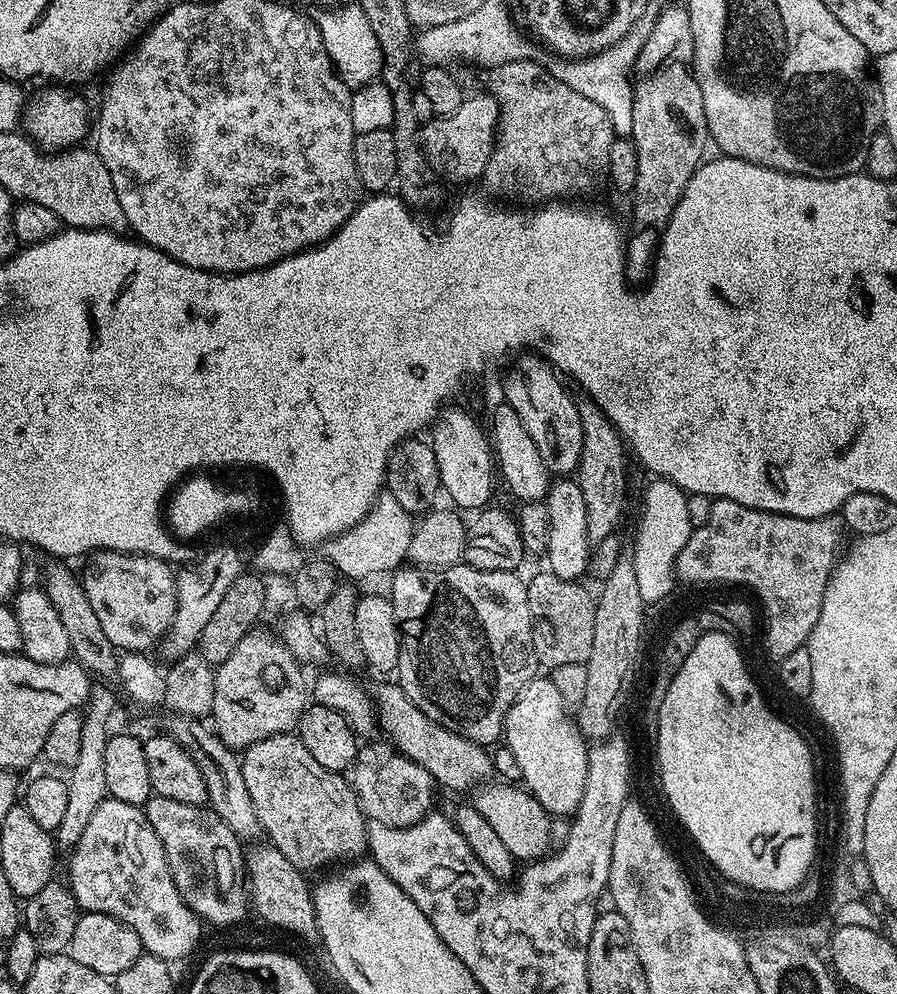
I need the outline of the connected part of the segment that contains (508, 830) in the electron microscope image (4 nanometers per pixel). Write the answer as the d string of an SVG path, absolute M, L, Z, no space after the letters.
M512 782L485 783L475 789L474 803L478 814L494 826L498 838L506 842L506 850L520 862L535 862L549 851L552 816L532 797L532 793Z

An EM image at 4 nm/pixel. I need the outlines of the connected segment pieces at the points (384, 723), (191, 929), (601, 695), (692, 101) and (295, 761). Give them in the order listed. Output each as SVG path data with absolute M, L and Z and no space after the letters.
M399 683L378 685L374 688L374 700L378 705L379 727L382 732L384 728L391 745L403 756L408 756L418 766L425 768L441 789L453 788L456 792L463 788L472 790L483 785L493 775L492 758L485 745L470 742L446 730L446 726L426 718L426 714L422 714L422 710L410 702Z
M111 798L104 799L98 810L94 810L90 822L86 822L86 830L82 830L82 838L78 838L76 845L70 849L69 856L72 857L68 860L66 884L84 912L110 914L130 926L134 934L138 934L141 949L149 956L175 962L195 950L200 940L202 921L181 898L168 865L166 850L144 816L143 807Z
M622 554L608 576L603 577L600 596L595 597L594 642L586 664L586 695L575 709L574 719L581 736L588 742L599 742L613 735L612 707L620 695L625 695L626 685L634 666L640 606L636 608L636 574L631 555Z
M679 3L676 4L670 5L669 8L662 9L660 17L653 22L652 29L650 29L649 32L646 32L646 35L644 36L644 45L640 48L640 53L636 59L636 65L632 67L632 74L630 77L632 81L632 134L630 138L638 150L638 182L633 186L630 193L630 199L632 199L632 236L630 232L630 235L626 240L626 275L629 281L632 282L637 282L636 280L644 282L649 279L663 230L665 226L668 225L668 220L672 217L672 212L678 206L678 202L684 197L684 191L690 182L690 178L705 159L706 153L704 153L704 147L709 147L710 144L708 127L706 126L706 110L702 110L702 90L698 90L696 75L692 73L694 34L690 34L690 18L688 17L687 8L681 6Z
M283 732L249 744L243 749L240 769L242 778L246 778L246 790L250 790L254 814L258 814L263 835L272 839L269 840L271 847L281 852L295 868L311 874L315 868L327 869L332 866L327 864L332 864L335 860L352 862L365 855L368 824L364 813L360 811L356 789L341 773L318 766L318 762L310 755L310 750L302 746L299 735Z

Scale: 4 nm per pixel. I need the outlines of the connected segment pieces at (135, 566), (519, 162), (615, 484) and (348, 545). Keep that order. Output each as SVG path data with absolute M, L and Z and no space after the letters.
M105 548L93 551L87 560L82 583L106 638L110 638L117 650L124 652L148 652L155 644L157 647L168 633L176 613L173 565L138 552L115 552Z
M507 60L489 71L492 73L488 76L486 92L498 102L500 122L496 125L496 138L492 141L490 162L486 162L482 184L493 197L505 196L508 199L505 201L528 204L524 206L539 206L557 198L584 198L580 196L590 195L600 183L605 183L614 139L612 123L598 102L582 98L578 90L570 90L566 82L534 60Z
M591 402L580 404L582 418L582 458L574 476L582 490L582 502L586 502L586 526L593 545L617 531L616 523L624 512L624 456L626 448L616 427L602 414L600 407Z
M381 494L376 497L371 510L355 526L341 536L332 537L323 545L322 552L337 573L352 582L376 576L379 572L391 574L408 560L413 527L413 513L402 510L393 496Z

